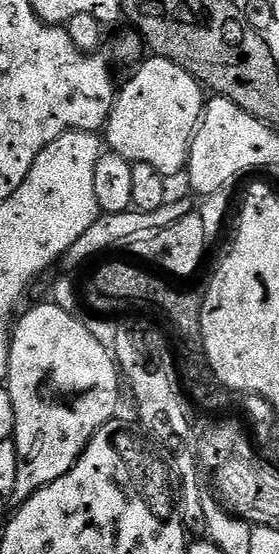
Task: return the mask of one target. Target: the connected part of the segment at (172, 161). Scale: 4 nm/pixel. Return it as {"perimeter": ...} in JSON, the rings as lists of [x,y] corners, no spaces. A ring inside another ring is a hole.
{"perimeter":[[[149,55],[147,59],[148,61],[117,91],[112,112],[108,115],[106,144],[111,151],[126,158],[130,163],[150,162],[150,166],[154,166],[154,170],[161,172],[165,178],[173,178],[172,176],[178,175],[179,172],[181,175],[188,167],[188,151],[196,127],[204,117],[206,92],[193,76],[182,70],[182,66],[161,56]]]}

